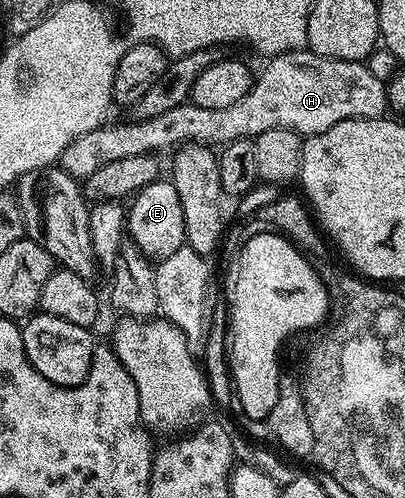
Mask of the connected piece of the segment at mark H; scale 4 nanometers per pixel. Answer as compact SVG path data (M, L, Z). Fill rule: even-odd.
M306 48L274 55L268 62L271 63L260 74L258 71L251 91L241 96L237 104L229 104L229 108L184 104L161 112L161 116L119 122L116 126L104 124L93 132L85 132L85 136L77 136L59 157L58 165L69 176L85 180L105 168L105 164L125 160L125 156L155 154L191 143L222 148L242 138L254 140L261 132L269 132L269 128L289 128L301 136L310 136L341 124L341 120L382 118L388 113L385 82L373 76L362 62L322 58Z

